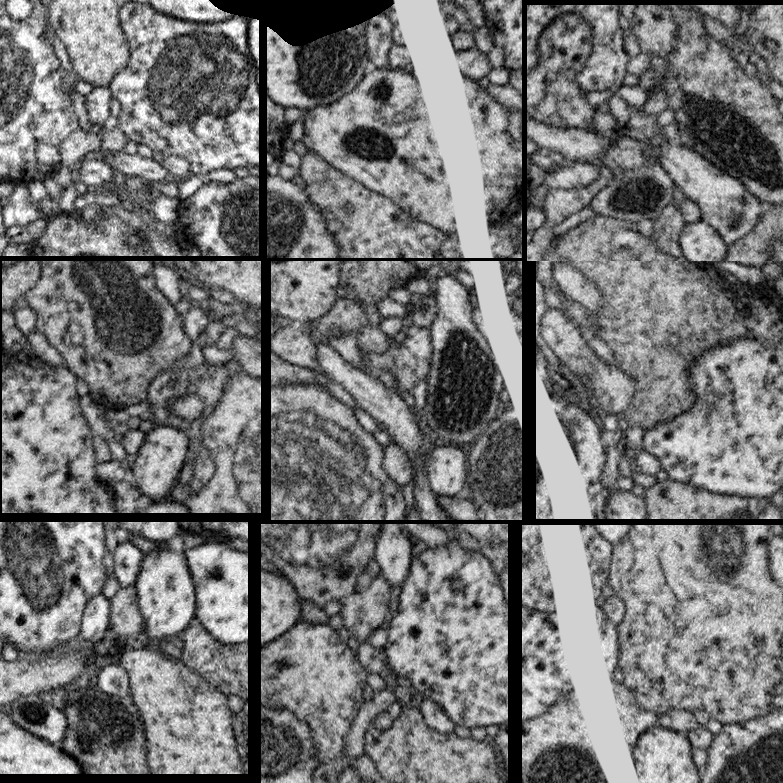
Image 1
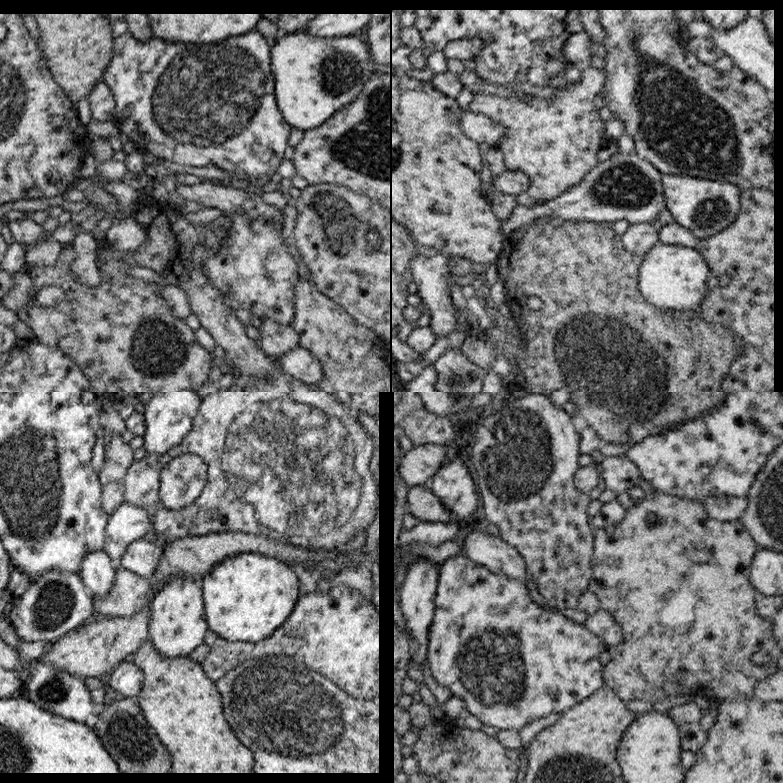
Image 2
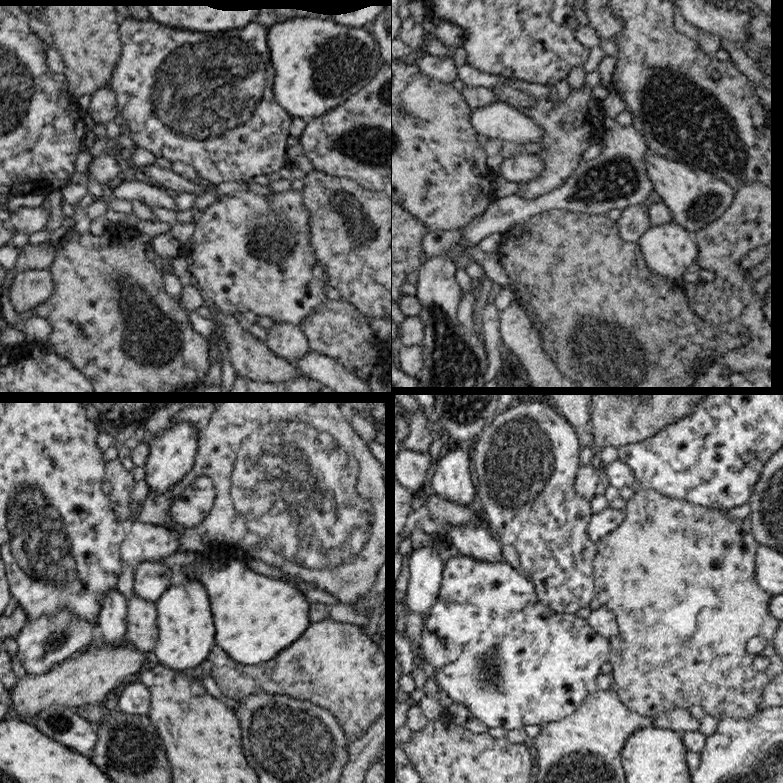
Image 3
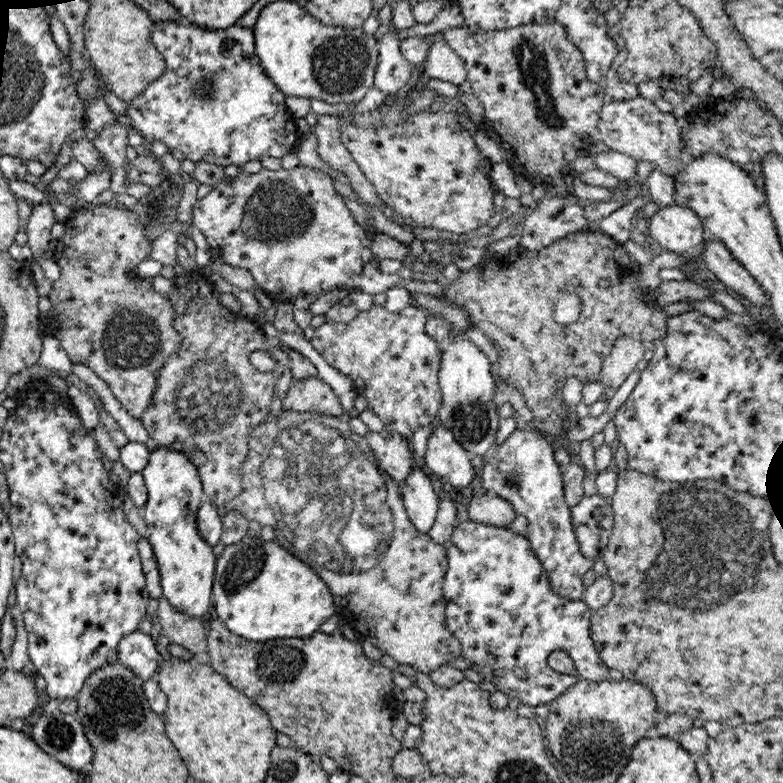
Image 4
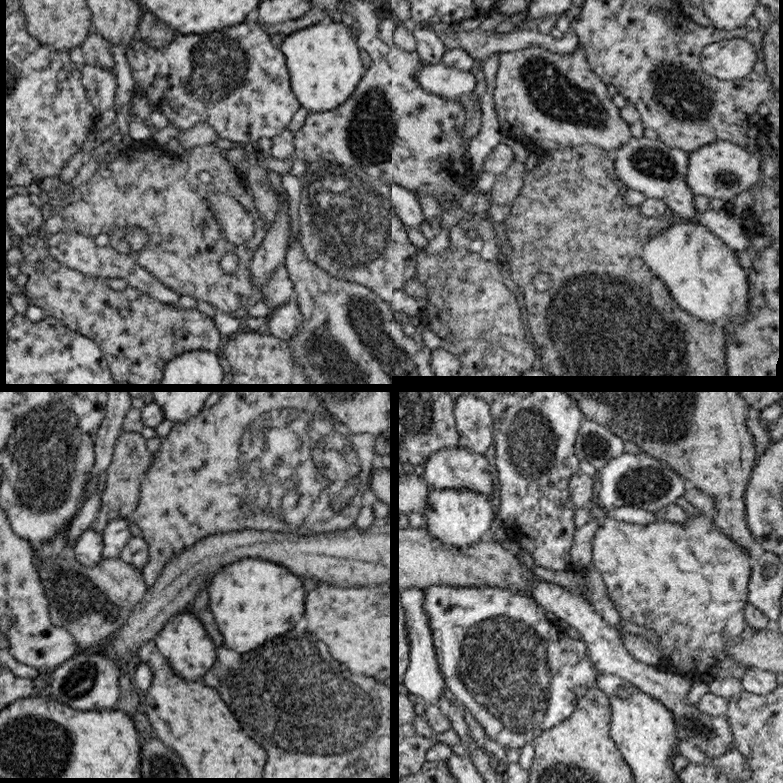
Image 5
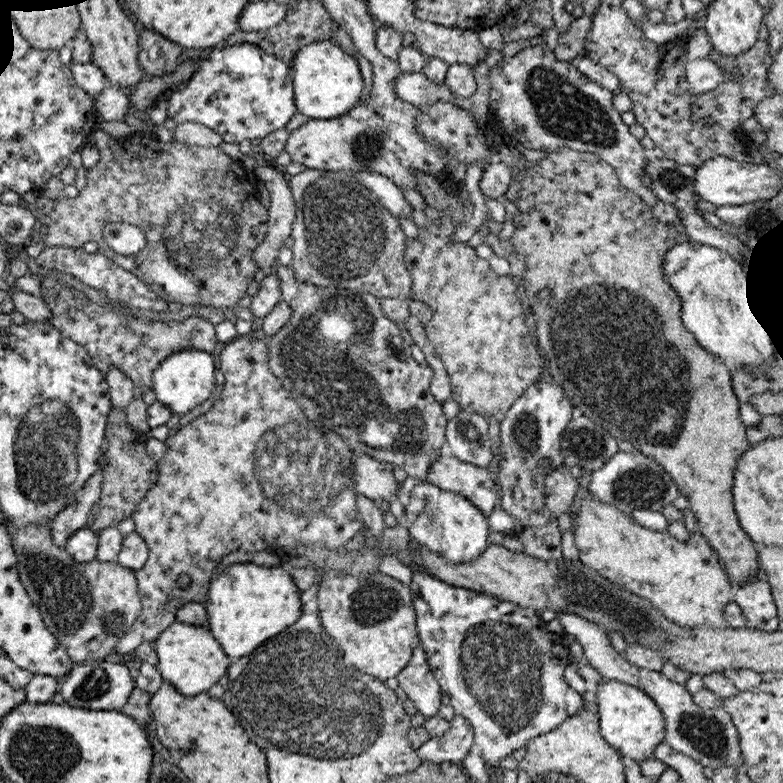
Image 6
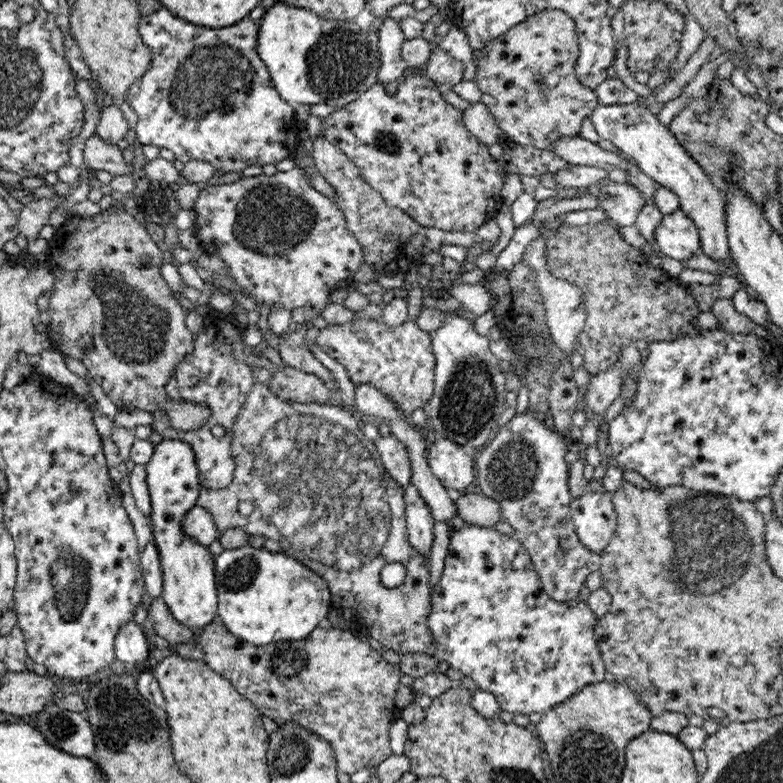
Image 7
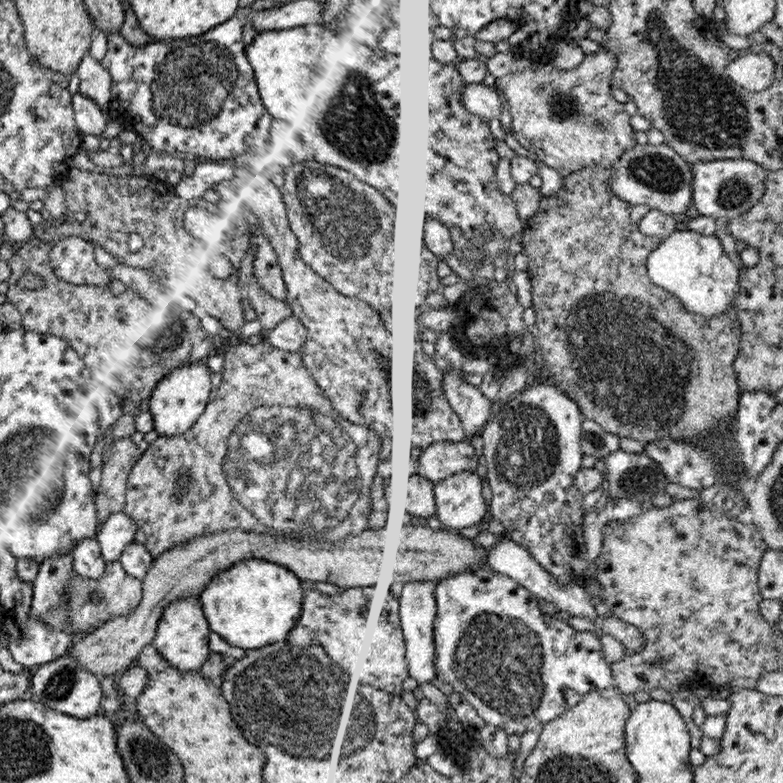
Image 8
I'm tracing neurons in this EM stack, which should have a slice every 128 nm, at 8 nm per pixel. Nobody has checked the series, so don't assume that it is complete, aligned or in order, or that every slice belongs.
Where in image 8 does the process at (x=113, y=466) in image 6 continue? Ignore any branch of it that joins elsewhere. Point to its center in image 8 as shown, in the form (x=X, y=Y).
(x=109, y=498)

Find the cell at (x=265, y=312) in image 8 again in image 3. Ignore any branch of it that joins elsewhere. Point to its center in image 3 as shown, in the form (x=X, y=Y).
(x=288, y=341)

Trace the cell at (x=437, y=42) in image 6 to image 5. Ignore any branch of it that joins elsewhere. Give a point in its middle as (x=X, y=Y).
(x=480, y=44)

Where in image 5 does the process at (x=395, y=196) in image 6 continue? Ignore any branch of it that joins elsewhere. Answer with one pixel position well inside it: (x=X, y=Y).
(x=405, y=205)

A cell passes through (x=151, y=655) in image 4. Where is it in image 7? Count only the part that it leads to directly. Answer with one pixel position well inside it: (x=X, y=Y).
(x=129, y=646)

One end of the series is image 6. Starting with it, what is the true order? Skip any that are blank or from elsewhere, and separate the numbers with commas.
6, 5, 8, 2, 3, 1, 7, 4

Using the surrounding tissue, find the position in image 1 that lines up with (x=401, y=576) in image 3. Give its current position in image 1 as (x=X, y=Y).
(x=370, y=577)

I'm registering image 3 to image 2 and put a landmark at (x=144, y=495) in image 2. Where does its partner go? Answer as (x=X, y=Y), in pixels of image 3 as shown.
(x=150, y=517)

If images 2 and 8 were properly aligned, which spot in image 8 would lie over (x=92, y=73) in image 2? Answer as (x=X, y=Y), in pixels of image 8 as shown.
(x=85, y=63)

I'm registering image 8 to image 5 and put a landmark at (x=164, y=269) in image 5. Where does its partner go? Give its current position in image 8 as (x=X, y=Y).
(x=152, y=282)

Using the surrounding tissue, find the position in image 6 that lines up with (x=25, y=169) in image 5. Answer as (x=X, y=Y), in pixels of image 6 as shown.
(x=20, y=177)

